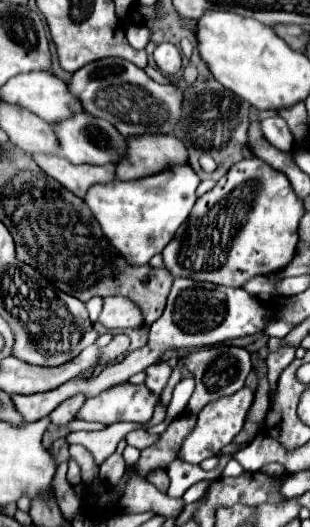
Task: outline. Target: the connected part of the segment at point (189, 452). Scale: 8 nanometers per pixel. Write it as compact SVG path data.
M244 386L240 392L232 394L232 396L224 396L216 402L208 402L200 412L198 412L198 420L196 420L196 426L192 428L192 432L188 434L188 438L180 444L178 448L178 458L184 460L184 462L190 462L190 464L200 464L202 460L218 454L224 446L228 446L236 434L242 430L242 424L244 424L244 416L246 416L246 410L251 407L254 401L254 392Z

